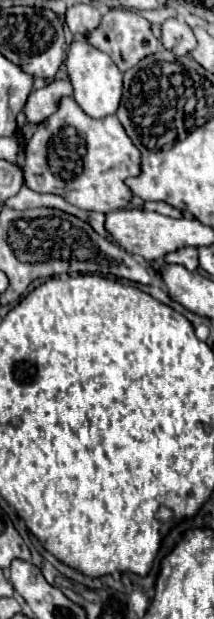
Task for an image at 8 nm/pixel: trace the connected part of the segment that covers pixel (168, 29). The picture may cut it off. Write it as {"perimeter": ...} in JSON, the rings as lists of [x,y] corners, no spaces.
{"perimeter":[[[172,17],[162,25],[162,45],[176,55],[188,55],[196,49],[198,41],[194,37],[194,31],[184,21]]]}

